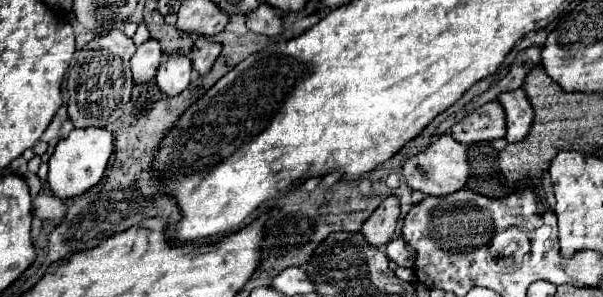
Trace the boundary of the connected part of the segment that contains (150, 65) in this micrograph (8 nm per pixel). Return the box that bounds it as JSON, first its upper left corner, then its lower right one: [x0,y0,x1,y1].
[132,38,162,82]

